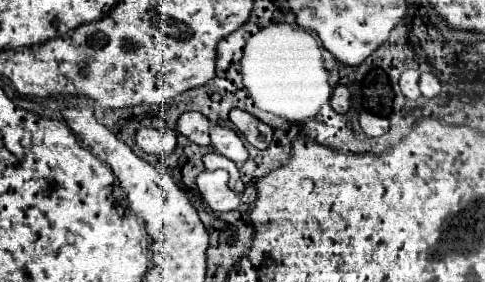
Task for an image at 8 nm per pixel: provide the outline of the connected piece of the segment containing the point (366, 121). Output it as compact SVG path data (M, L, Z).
M361 112L359 114L359 126L367 136L381 136L389 130L389 120L387 118L375 118L371 112Z

